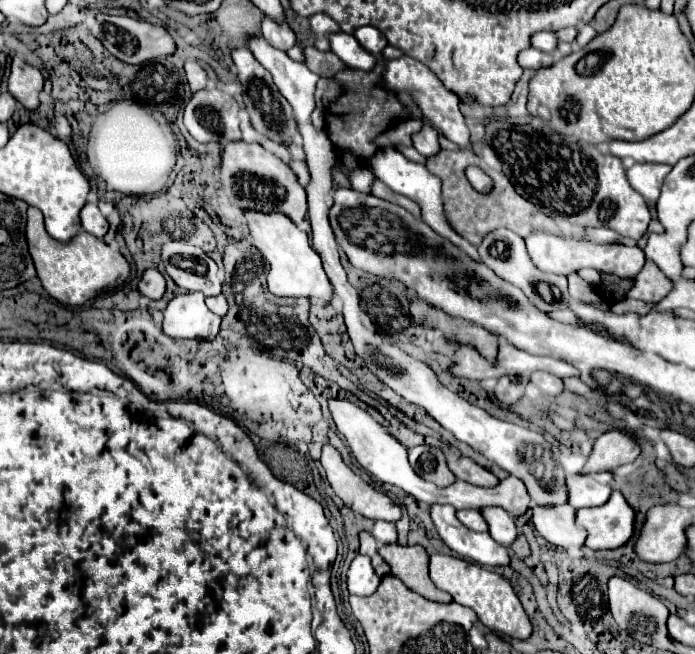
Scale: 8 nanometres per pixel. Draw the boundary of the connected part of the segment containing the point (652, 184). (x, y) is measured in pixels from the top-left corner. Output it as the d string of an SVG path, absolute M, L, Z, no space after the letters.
M634 164L626 176L630 186L642 194L646 200L656 202L660 196L660 188L664 184L666 174L672 170L668 164Z

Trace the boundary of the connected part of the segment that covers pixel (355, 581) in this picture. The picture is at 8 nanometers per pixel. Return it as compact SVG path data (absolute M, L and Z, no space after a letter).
M358 554L348 568L348 592L356 596L368 596L376 592L378 584L380 578L376 576L368 556Z

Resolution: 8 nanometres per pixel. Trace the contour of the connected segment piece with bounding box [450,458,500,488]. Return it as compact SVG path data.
M456 458L456 460L450 460L450 468L454 472L456 478L464 480L464 482L470 482L470 484L476 484L476 486L484 486L484 488L492 488L496 486L500 480L486 468L482 468L480 464L476 464L474 460L470 458Z

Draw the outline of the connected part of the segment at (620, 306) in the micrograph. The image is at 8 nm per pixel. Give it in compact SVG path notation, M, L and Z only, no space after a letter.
M622 300L622 302L616 302L612 304L612 312L616 314L622 314L622 312L636 312L636 314L648 314L656 304L646 304L642 300Z

